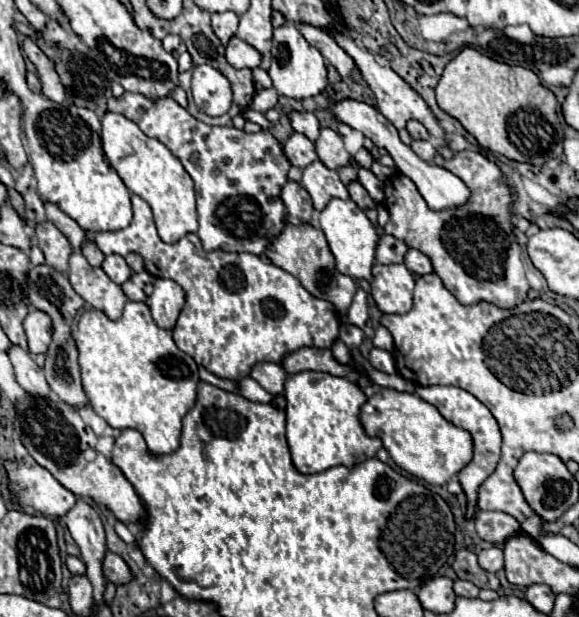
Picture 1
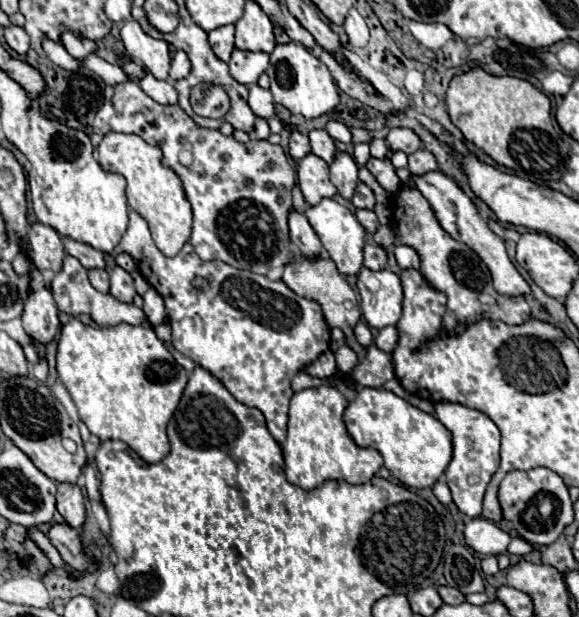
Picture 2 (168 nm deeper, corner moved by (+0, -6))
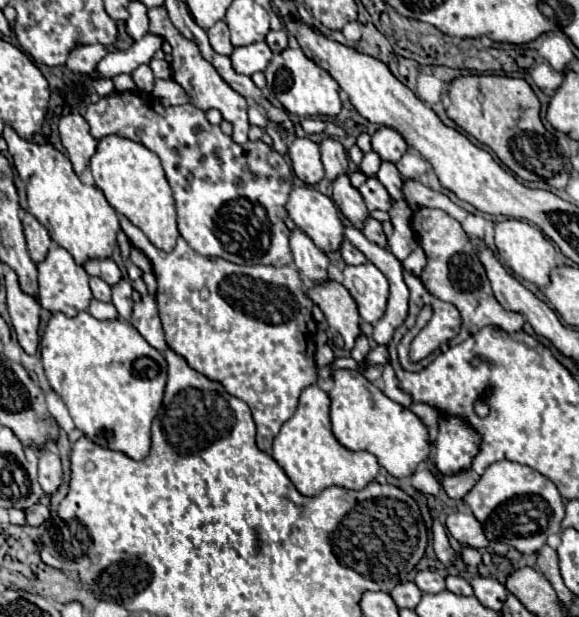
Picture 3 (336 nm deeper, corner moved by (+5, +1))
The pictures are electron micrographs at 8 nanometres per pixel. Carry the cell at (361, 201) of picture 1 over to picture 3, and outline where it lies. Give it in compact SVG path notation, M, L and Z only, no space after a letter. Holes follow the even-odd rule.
M368 219L366 221L366 229L362 229L362 233L366 235L366 239L368 241L372 241L372 243L376 243L376 245L380 245L380 247L386 247L386 235L384 235L384 231L382 231L382 225L376 221L376 219Z

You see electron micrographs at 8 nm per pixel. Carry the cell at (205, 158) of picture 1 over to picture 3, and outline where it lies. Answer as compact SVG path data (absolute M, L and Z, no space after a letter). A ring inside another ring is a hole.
M132 91L112 93L102 97L98 103L88 105L84 119L88 121L94 139L100 141L106 135L126 137L160 157L176 199L178 231L196 253L206 257L222 257L238 265L284 267L292 261L288 245L290 229L284 225L284 205L292 189L292 171L286 159L264 141L248 141L246 145L238 145L232 141L232 137L224 135L218 125L210 125L204 117L204 111L192 103L164 107L160 101L154 101L152 95Z

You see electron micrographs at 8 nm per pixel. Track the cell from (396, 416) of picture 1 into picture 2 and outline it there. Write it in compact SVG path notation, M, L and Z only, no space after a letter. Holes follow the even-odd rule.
M361 388L345 410L345 426L361 448L375 448L385 460L385 468L409 488L431 488L453 456L451 432L429 412L411 406L389 390Z

